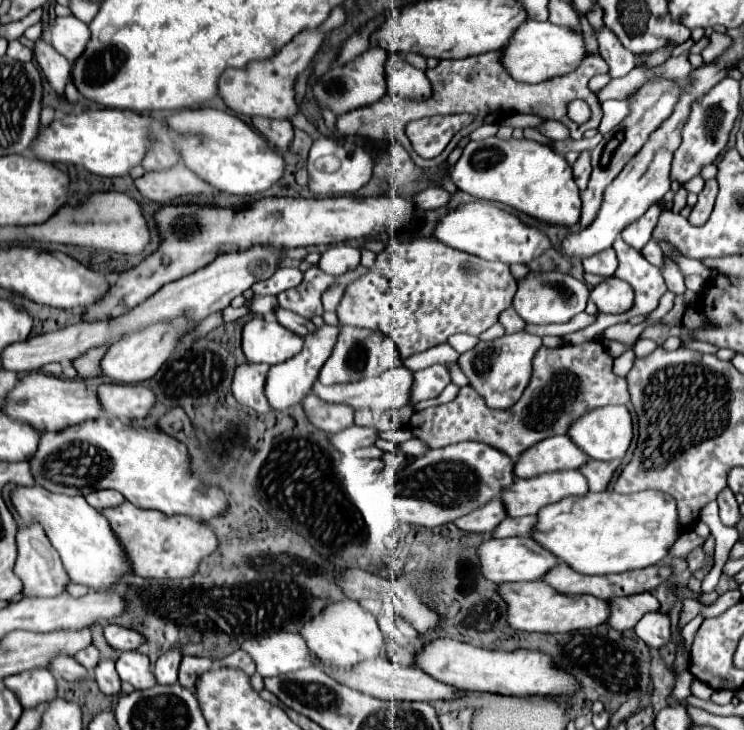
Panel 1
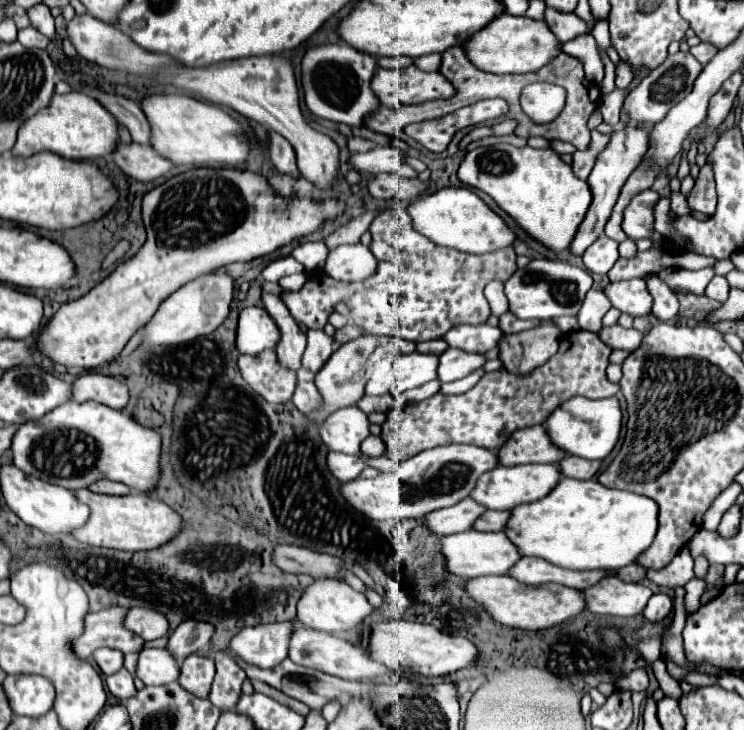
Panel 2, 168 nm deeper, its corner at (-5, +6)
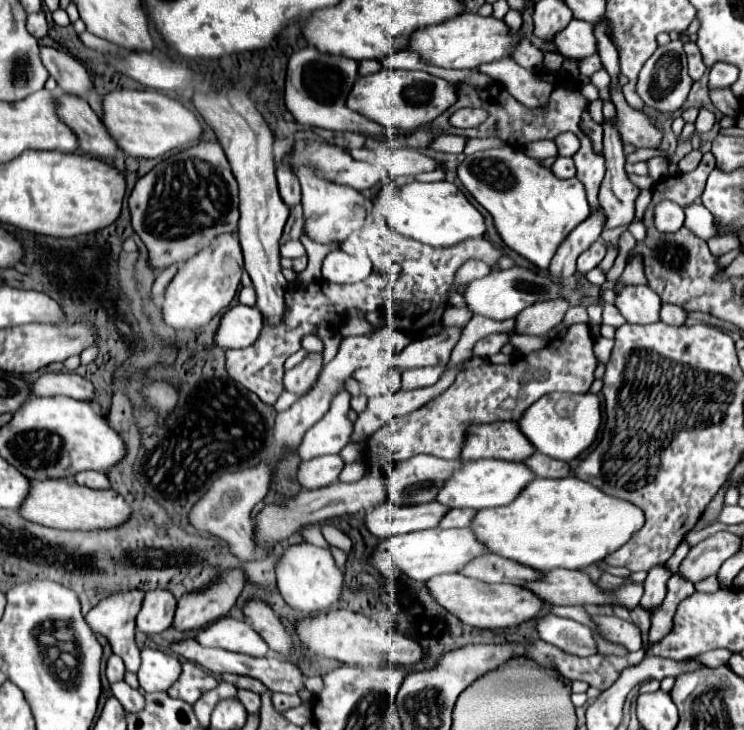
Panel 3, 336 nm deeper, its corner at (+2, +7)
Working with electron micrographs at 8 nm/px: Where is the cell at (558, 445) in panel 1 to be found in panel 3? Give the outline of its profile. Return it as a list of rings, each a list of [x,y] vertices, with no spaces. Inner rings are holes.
[[[491,422],[481,426],[471,426],[467,432],[467,442],[463,446],[463,460],[515,460],[523,462],[531,458],[535,448],[527,442],[525,434],[515,422]]]

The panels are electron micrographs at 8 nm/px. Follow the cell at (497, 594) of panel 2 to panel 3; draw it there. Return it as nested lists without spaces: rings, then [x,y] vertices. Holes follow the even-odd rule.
[[[441,574],[427,580],[427,588],[431,596],[449,612],[453,612],[461,622],[475,626],[475,628],[513,628],[523,622],[535,620],[539,610],[543,610],[545,602],[525,586],[513,584],[487,584],[475,578],[467,578],[463,574]]]

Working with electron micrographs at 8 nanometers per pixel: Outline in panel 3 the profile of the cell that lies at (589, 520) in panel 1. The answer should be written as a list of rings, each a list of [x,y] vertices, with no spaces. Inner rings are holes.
[[[567,476],[561,480],[543,480],[537,478],[533,480],[519,496],[515,502],[501,506],[501,508],[487,508],[487,510],[479,510],[471,522],[473,532],[477,534],[477,538],[487,544],[487,548],[503,558],[515,560],[519,564],[525,564],[529,568],[547,572],[553,568],[567,568],[567,570],[583,570],[591,564],[597,564],[601,560],[607,558],[607,554],[613,554],[615,550],[619,550],[623,544],[627,544],[631,540],[631,536],[641,530],[645,522],[645,514],[643,510],[639,510],[639,506],[635,506],[633,502],[609,496],[605,492],[601,492],[599,488]]]

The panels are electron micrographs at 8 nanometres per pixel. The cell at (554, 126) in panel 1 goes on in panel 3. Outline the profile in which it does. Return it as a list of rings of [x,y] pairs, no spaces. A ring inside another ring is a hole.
[[[439,136],[431,148],[437,152],[447,152],[447,154],[461,154],[465,148],[467,138],[465,136]]]

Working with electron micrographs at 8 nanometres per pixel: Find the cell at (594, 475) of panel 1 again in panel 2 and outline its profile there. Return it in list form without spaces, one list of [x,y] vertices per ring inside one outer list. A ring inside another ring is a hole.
[[[566,455],[562,461],[558,461],[558,469],[562,471],[562,477],[592,479],[596,475],[596,471],[600,469],[600,461],[586,461],[586,459],[578,459],[574,455]]]

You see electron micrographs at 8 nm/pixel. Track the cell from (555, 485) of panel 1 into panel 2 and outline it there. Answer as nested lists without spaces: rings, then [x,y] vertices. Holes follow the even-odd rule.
[[[498,465],[478,477],[476,487],[472,489],[470,497],[486,509],[510,511],[510,507],[516,507],[522,503],[532,503],[532,501],[546,497],[546,493],[556,485],[558,477],[560,477],[560,473],[558,473],[556,465],[514,465],[514,467]]]

